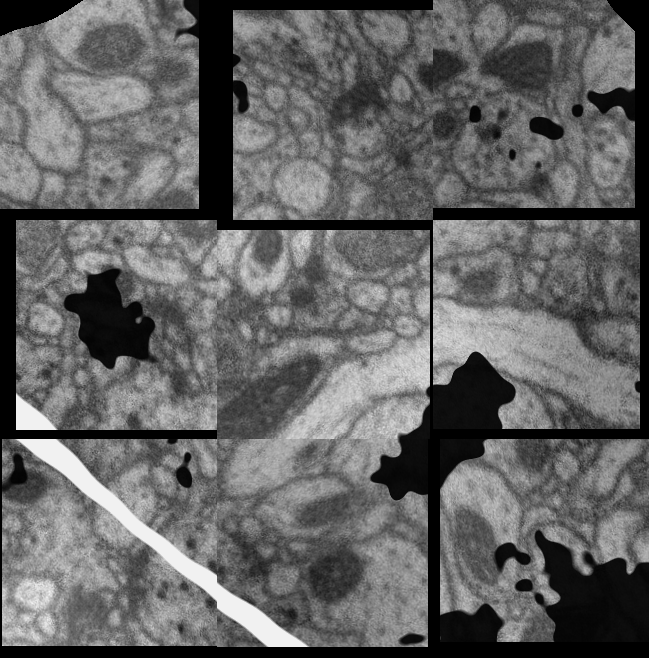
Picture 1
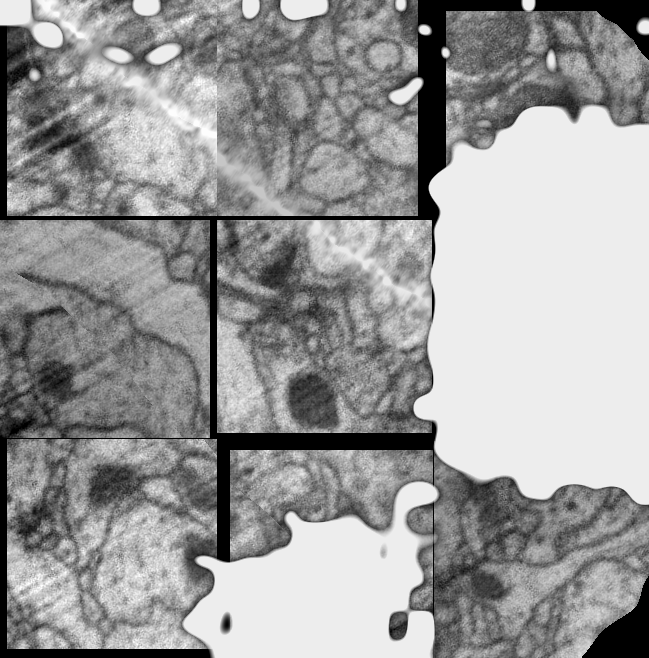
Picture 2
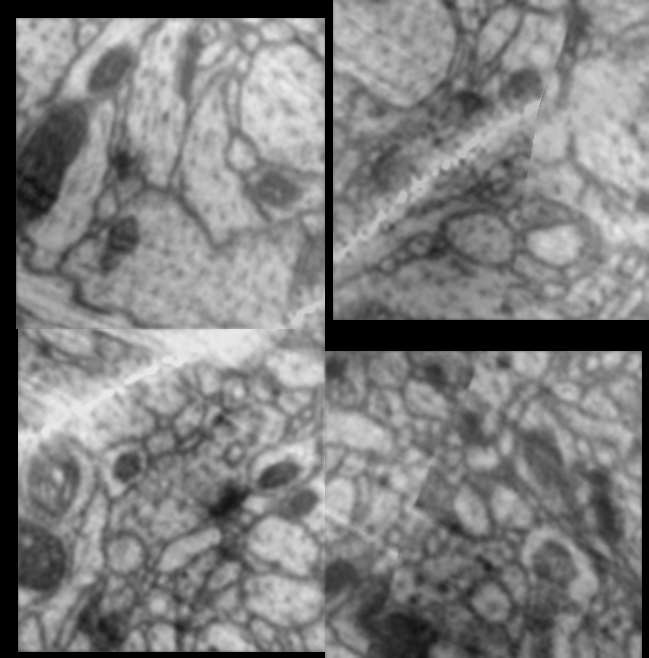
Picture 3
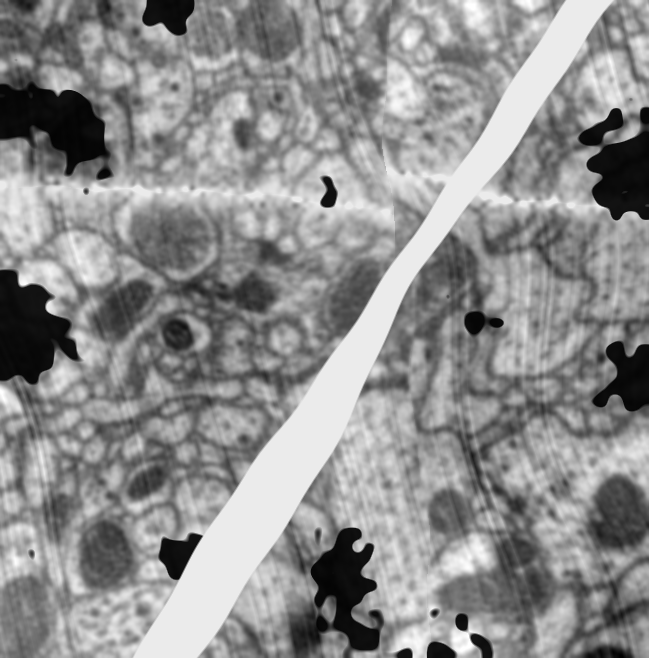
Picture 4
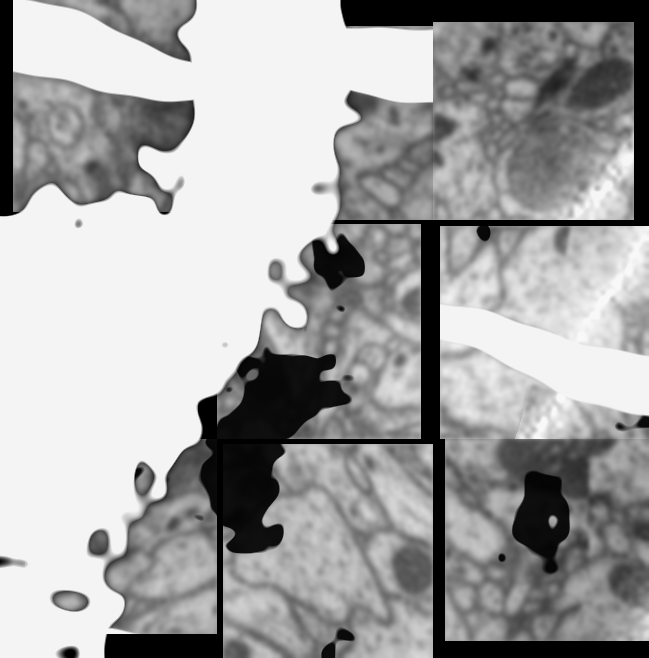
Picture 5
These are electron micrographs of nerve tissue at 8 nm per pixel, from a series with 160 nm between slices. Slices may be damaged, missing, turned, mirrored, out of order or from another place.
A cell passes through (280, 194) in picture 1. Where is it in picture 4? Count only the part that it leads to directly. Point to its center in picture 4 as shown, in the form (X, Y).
(86, 256)

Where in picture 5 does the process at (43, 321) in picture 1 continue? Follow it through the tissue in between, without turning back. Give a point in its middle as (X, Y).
(442, 150)

